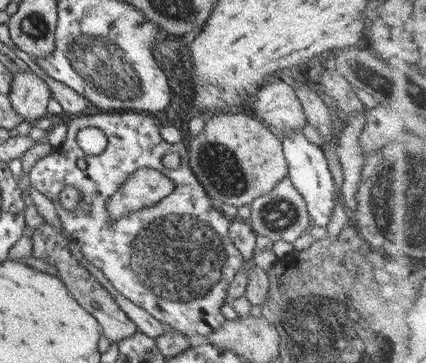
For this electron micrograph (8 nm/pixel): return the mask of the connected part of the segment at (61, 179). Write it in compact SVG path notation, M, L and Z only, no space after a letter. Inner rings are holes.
M95 111L84 113L78 118L66 121L66 138L57 147L53 147L48 156L38 159L29 169L27 176L31 187L51 201L61 226L71 236L71 241L79 245L81 255L101 272L115 292L145 310L163 327L167 325L185 336L196 339L217 330L221 323L225 323L225 319L219 314L219 308L226 298L227 285L241 268L243 257L229 240L230 221L221 214L191 171L186 143L165 142L157 130L160 124L159 120L149 113L137 114L137 111L121 115L105 115ZM84 127L96 127L105 134L107 143L101 153L87 157L84 151L78 148L75 136L77 131ZM167 151L175 152L179 156L177 168L169 169L161 165L161 157ZM77 159L85 161L85 169L77 167ZM147 167L158 169L165 177L170 178L173 183L172 192L149 207L127 212L111 221L106 201L119 189L130 173ZM67 186L78 189L80 193L81 204L75 204L70 210L64 208L58 200L58 193Z

